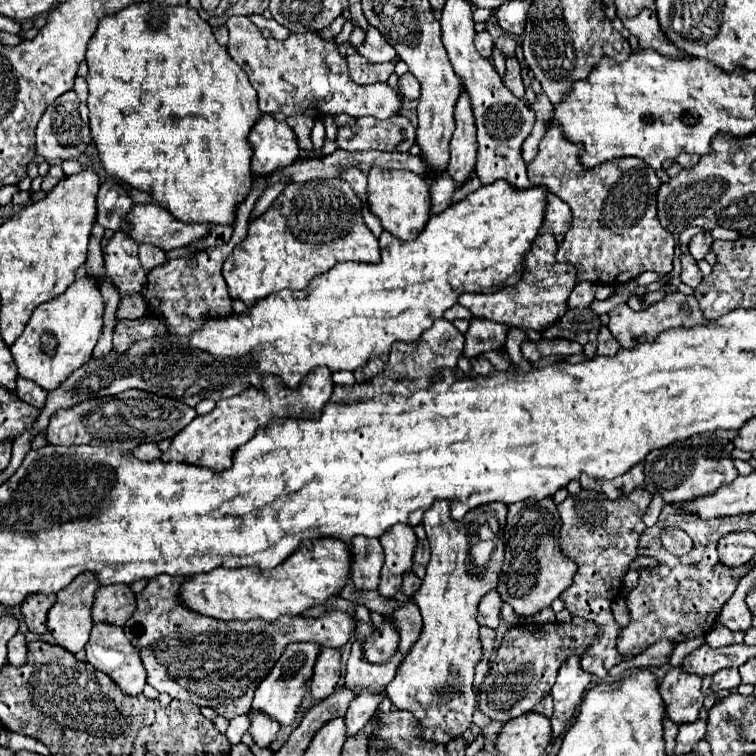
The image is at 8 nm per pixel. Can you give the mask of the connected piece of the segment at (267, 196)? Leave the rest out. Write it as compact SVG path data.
M279 183L279 185L273 185L273 187L269 187L259 199L257 199L257 203L255 203L255 207L253 207L253 211L251 211L251 215L249 215L249 221L253 221L255 217L259 217L275 199L277 199L277 195L283 191L285 187L283 187L283 183Z

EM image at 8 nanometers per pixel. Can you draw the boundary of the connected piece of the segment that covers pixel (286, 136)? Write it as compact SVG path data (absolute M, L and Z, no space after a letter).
M261 115L253 125L249 133L249 145L253 149L253 175L267 175L269 171L281 169L299 157L293 129L285 121L275 121L271 115Z

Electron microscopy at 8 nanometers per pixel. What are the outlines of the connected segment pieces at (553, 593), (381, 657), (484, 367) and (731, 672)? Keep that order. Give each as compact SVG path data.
M553 497L541 499L541 503L509 505L507 525L503 529L505 565L499 575L497 591L503 595L503 601L507 601L517 613L517 621L511 623L511 627L521 623L533 623L533 615L545 607L551 607L551 603L573 581L577 567L571 559L565 559L565 555L561 555L559 533L561 517Z
M389 617L385 621L387 623L383 623L363 645L363 655L369 663L377 663L377 665L387 663L397 649L399 635L395 627L389 623Z
M475 357L475 359L471 359L471 365L473 365L473 371L479 373L479 375L489 375L489 373L495 369L485 357Z
M725 669L725 671L717 671L713 675L713 685L711 689L713 691L719 691L719 689L733 689L741 683L741 677L739 677L739 671L737 669Z

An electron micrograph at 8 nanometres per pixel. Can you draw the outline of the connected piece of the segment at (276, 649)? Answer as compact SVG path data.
M157 575L157 579L151 579L149 585L141 593L137 593L137 609L131 615L131 619L123 625L123 631L131 641L131 645L141 655L141 661L147 669L149 685L153 685L159 693L169 693L173 699L189 701L201 707L213 707L225 719L233 719L237 715L249 713L257 685L265 679L265 675L269 675L269 671L283 655L289 641L291 643L313 641L325 647L343 647L349 641L351 631L355 629L355 619L351 619L347 613L337 609L331 609L327 615L319 619L279 617L273 623L265 623L261 619L249 623L241 623L241 621L225 623L225 621L209 619L207 615L197 615L195 611L181 607L181 599L177 599L177 591L181 591L181 583L185 583L185 577L177 579L171 575Z

